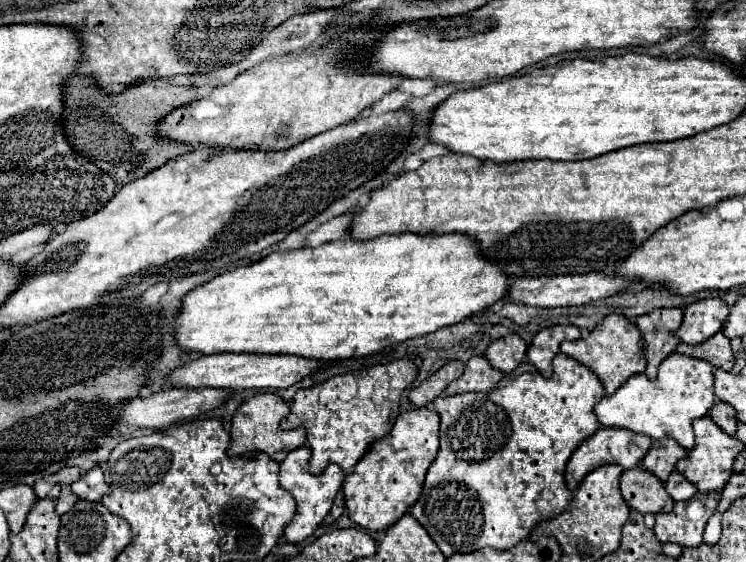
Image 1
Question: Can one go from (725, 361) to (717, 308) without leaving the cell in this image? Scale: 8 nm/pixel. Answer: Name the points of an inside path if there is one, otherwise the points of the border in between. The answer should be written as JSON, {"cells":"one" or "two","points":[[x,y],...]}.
{"cells":"two","points":[[680,342],[685,342],[689,345],[700,345],[701,343],[707,341],[707,339],[710,339],[713,335],[722,332]]}

